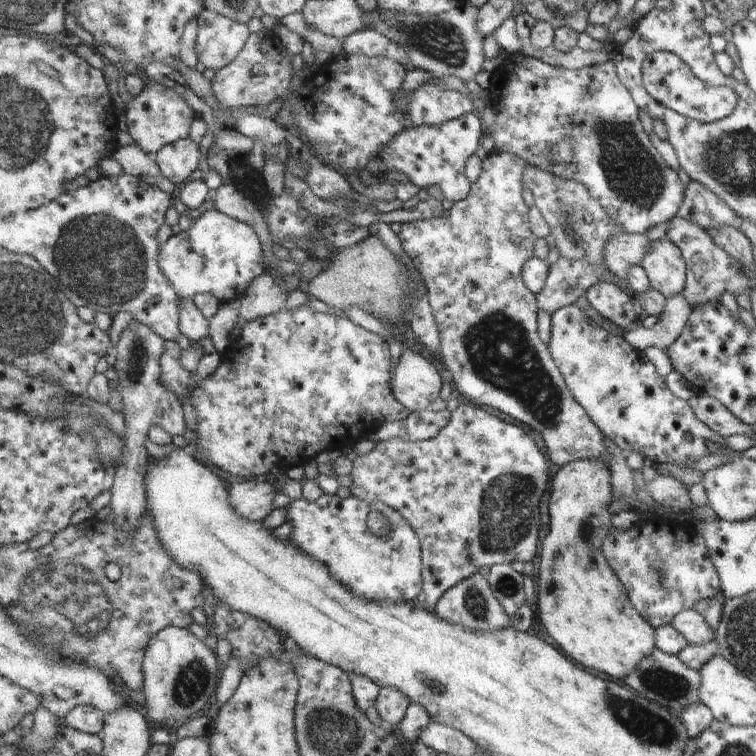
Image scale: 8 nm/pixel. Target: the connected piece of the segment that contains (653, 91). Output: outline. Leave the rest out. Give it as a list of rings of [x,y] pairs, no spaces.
[[[656,51],[645,56],[640,66],[640,82],[650,98],[683,117],[690,117],[701,123],[711,123],[729,116],[737,104],[736,93],[731,88],[706,84],[675,54],[667,51]]]

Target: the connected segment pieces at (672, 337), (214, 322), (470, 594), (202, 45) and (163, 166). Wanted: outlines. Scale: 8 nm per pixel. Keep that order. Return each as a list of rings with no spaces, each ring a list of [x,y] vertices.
[[[675,294],[665,300],[663,310],[652,328],[636,324],[626,330],[622,337],[636,350],[643,351],[645,347],[653,346],[665,353],[681,334],[691,310],[687,300],[681,294]]]
[[[240,299],[222,303],[218,314],[214,319],[209,320],[209,335],[216,348],[216,352],[221,356],[229,351],[231,347],[229,335],[231,330],[237,327],[237,322],[239,322],[240,307]]]
[[[476,573],[468,580],[463,580],[446,593],[436,606],[435,613],[439,618],[447,620],[449,624],[465,626],[473,632],[497,632],[511,628],[513,618],[503,610],[501,602],[497,600],[489,582]]]
[[[203,9],[198,18],[199,61],[206,68],[226,68],[243,51],[251,30],[210,9]]]
[[[183,138],[178,142],[167,144],[167,147],[154,155],[155,162],[163,172],[164,177],[171,183],[188,182],[191,178],[191,172],[197,170],[201,154],[205,153],[206,157],[208,156],[211,146],[208,146],[207,149],[201,149],[198,144],[190,138]]]

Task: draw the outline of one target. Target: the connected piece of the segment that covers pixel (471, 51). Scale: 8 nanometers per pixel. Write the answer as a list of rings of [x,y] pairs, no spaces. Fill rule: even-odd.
[[[468,2],[465,8],[439,16],[387,12],[380,6],[369,16],[372,29],[407,48],[415,68],[426,70],[433,78],[456,76],[466,81],[474,80],[483,71],[483,64],[487,61],[483,52],[484,38],[481,38],[477,28],[477,14],[479,8]]]

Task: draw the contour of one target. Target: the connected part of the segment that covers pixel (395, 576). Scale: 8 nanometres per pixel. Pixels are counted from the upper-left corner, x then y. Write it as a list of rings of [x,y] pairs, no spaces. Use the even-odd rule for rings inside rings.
[[[324,494],[315,502],[300,497],[291,500],[285,508],[285,521],[291,524],[291,544],[325,564],[329,572],[347,586],[349,592],[361,600],[385,602],[416,601],[424,592],[422,576],[422,545],[418,533],[399,510],[375,502],[369,504],[359,496],[342,498],[338,494]],[[378,511],[392,520],[393,527],[385,536],[377,536],[367,528],[369,512]]]

